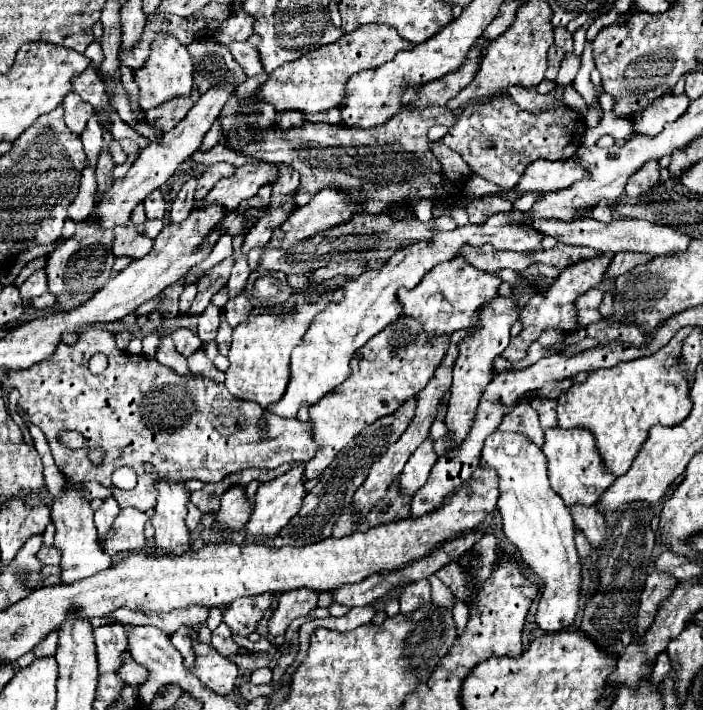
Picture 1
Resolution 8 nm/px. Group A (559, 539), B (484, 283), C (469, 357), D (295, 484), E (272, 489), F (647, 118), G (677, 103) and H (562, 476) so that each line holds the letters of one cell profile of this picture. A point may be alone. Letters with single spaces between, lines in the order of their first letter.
A
B
C
D E
F G
H

